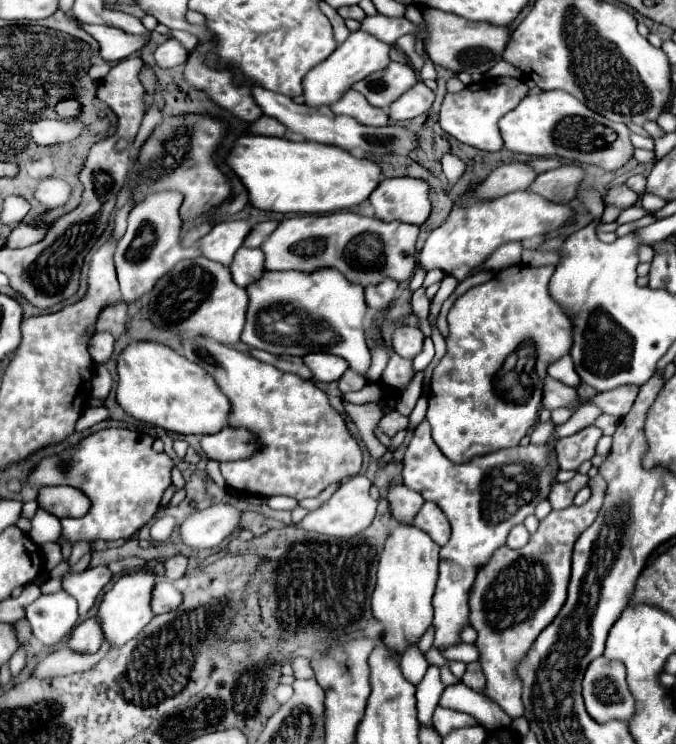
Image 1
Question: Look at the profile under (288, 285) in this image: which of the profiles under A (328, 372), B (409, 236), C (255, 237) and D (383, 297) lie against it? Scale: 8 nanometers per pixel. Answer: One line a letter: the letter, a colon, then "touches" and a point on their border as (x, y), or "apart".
A: touches (330, 354)
B: touches (315, 270)
C: apart
D: touches (365, 300)

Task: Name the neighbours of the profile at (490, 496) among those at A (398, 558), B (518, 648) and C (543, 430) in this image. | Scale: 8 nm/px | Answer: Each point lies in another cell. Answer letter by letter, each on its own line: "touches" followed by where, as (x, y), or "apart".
A: touches (435, 586)
B: touches (474, 581)
C: touches (539, 444)

